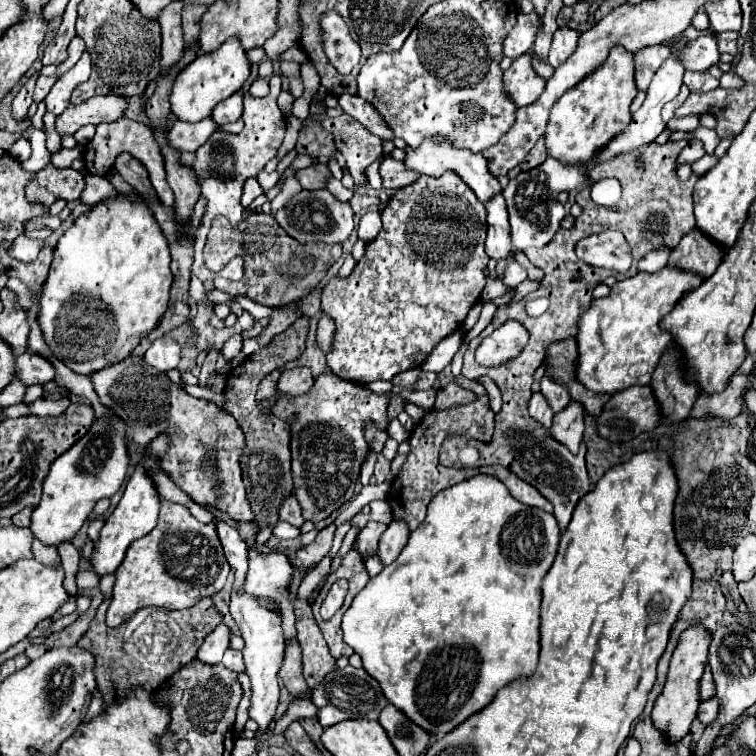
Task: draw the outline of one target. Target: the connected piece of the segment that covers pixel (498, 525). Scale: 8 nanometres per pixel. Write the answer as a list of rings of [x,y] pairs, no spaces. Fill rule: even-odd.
[[[473,476],[459,482],[431,500],[427,518],[411,532],[399,558],[371,578],[353,598],[341,620],[343,640],[361,656],[363,668],[379,682],[395,708],[431,736],[443,736],[491,704],[501,688],[535,672],[541,580],[555,560],[557,546],[559,526],[555,516],[519,504],[501,480]],[[515,530],[515,540],[549,540],[549,554],[535,564],[521,564],[505,556],[501,540],[511,540]]]

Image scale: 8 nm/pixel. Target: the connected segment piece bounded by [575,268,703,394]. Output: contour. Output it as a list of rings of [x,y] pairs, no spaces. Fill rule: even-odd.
[[[663,268],[655,274],[641,272],[633,278],[615,282],[611,294],[593,300],[579,318],[575,378],[597,394],[615,394],[635,384],[649,384],[659,358],[671,344],[671,336],[659,328],[659,320],[675,308],[685,292],[691,292],[701,282],[699,276],[675,272],[675,268]]]

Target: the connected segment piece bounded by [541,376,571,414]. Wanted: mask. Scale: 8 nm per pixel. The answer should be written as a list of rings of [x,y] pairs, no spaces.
[[[543,376],[543,380],[541,380],[541,394],[543,394],[545,400],[549,402],[553,414],[561,412],[561,410],[571,402],[569,392],[567,392],[561,384],[557,384],[557,382],[553,382],[553,380],[547,380],[547,376]]]

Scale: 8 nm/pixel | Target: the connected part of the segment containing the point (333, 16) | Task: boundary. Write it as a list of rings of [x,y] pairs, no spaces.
[[[325,12],[319,20],[323,52],[339,74],[349,74],[361,58],[361,48],[347,32],[343,18],[337,12]]]

